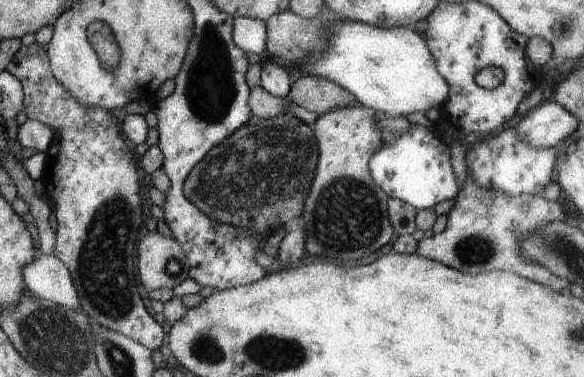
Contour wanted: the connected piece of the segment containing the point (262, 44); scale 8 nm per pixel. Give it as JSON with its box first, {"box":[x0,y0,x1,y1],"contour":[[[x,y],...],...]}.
{"box":[233,18,266,55],"contour":[[[234,18],[233,39],[245,53],[259,55],[266,48],[266,23],[257,18]]]}

